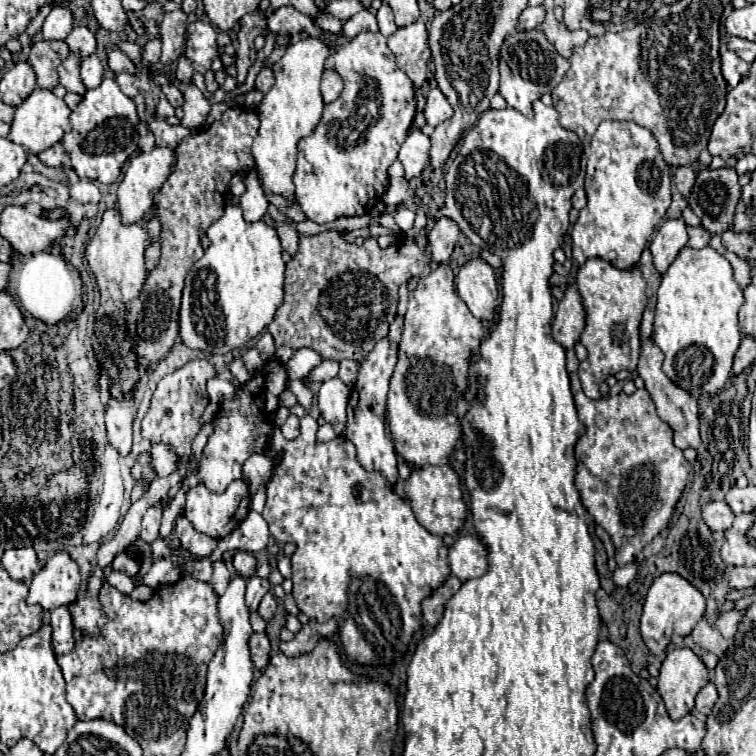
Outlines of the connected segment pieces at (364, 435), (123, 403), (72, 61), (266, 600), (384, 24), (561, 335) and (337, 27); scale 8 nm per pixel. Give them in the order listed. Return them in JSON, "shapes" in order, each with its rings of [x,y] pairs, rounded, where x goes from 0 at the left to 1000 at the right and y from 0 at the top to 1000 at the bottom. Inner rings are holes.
{"shapes":[[[[525,414],[520,430],[515,430],[515,440],[499,451],[499,456],[488,464],[488,470],[475,480],[475,496],[470,512],[464,517],[464,528],[459,533],[459,565],[456,578],[470,586],[472,607],[485,623],[504,623],[515,642],[525,636],[525,602],[520,594],[520,583],[509,573],[509,538],[512,538],[512,520],[515,520],[515,501],[525,483],[528,472],[528,451],[533,435],[533,417]]],[[[165,522],[144,525],[144,536],[139,544],[142,578],[144,578],[144,586],[152,589],[160,602],[168,602],[173,597],[176,546],[179,546],[176,528],[165,528]]],[[[102,70],[99,73],[91,73],[81,86],[78,86],[78,110],[94,120],[94,123],[102,123],[102,126],[112,126],[112,112],[104,102],[104,78]]],[[[356,782],[348,792],[345,792],[345,800],[343,800],[343,806],[340,806],[340,811],[351,819],[351,821],[356,821],[358,816],[361,816],[361,811],[364,811],[364,806],[366,806],[366,798],[364,798],[364,787]]],[[[504,7],[504,12],[499,15],[499,30],[501,30],[501,41],[509,46],[509,49],[515,49],[522,38],[525,38],[525,33],[522,33],[521,20],[517,17],[517,9],[515,7]]],[[[753,377],[747,393],[739,398],[731,422],[731,448],[747,462],[758,462],[774,435],[774,403],[763,377]]],[[[422,16],[414,24],[414,29],[418,34],[421,34],[429,42],[438,42],[438,44],[446,44],[451,41],[454,28],[455,26],[446,25],[439,20],[427,16]]]]}

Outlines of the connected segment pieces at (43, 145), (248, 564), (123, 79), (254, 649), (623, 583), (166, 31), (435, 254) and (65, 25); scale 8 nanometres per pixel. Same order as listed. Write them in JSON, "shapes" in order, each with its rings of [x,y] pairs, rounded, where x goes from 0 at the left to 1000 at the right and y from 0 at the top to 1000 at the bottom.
{"shapes":[[[[46,115],[44,123],[22,142],[17,163],[15,163],[15,173],[12,173],[12,187],[30,192],[38,202],[54,202],[60,197],[65,197],[67,192],[78,189],[83,176],[91,173],[91,149],[94,144],[86,139],[83,131],[73,128],[65,118],[54,118]]],[[[313,729],[311,734],[308,734],[308,750],[313,753],[313,758],[319,761],[319,763],[335,763],[337,761],[337,750],[340,750],[340,742],[337,742],[337,737],[332,734],[332,731],[327,731],[327,729]]],[[[155,97],[155,110],[157,110],[157,115],[160,115],[160,120],[168,126],[168,128],[179,128],[181,123],[184,123],[184,118],[181,118],[181,112],[179,112],[179,99],[176,97]]],[[[335,837],[329,845],[329,861],[332,861],[332,874],[335,880],[348,888],[351,880],[356,877],[356,845],[351,837]]],[[[832,745],[832,747],[824,747],[824,750],[816,750],[811,755],[811,769],[816,776],[829,776],[837,766],[840,766],[840,758],[843,758],[843,750],[840,745]]],[[[242,12],[218,17],[210,33],[210,52],[216,57],[216,70],[213,70],[216,89],[224,89],[237,78],[239,60],[245,52],[245,30],[247,30],[247,17]]],[[[583,287],[575,300],[567,306],[565,311],[565,319],[567,319],[567,329],[570,329],[570,343],[575,351],[581,348],[589,348],[597,335],[599,335],[599,327],[607,316],[607,300],[602,292],[591,290],[591,287]]],[[[70,9],[57,30],[60,52],[86,52],[97,38],[97,22],[89,9]]]]}

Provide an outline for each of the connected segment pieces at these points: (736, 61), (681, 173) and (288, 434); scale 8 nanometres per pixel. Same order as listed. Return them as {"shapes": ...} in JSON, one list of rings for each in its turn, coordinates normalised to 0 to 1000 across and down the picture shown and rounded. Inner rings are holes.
{"shapes":[[[[967,65],[954,67],[954,94],[964,115],[972,115],[978,107],[983,107],[991,99],[991,83],[985,83],[975,70]]],[[[898,221],[893,226],[893,245],[903,261],[911,261],[917,242],[919,242],[919,226],[914,221]]],[[[382,549],[382,554],[372,565],[372,573],[377,581],[393,581],[396,578],[396,554],[390,549]]]]}

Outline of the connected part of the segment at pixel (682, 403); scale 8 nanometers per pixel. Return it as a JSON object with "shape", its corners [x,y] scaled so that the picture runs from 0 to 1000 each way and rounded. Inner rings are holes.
{"shape":[[[864,446],[848,448],[848,472],[845,472],[845,483],[843,483],[843,493],[845,499],[853,504],[853,515],[861,520],[861,528],[869,538],[872,552],[888,562],[893,578],[893,589],[898,594],[922,594],[927,589],[925,581],[925,538],[922,538],[922,528],[914,520],[906,520],[906,515],[890,509],[890,504],[885,504],[885,499],[880,499],[880,493],[874,491],[874,480],[877,480],[877,467],[874,462],[866,459],[866,454],[861,451]]]}

